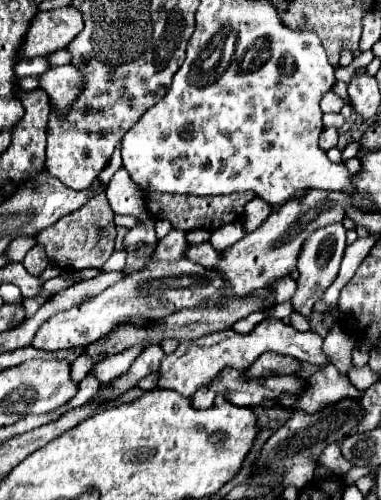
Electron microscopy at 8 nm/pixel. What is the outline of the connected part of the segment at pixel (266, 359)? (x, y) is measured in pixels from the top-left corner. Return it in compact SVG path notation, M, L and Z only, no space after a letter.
M265 352L261 354L253 366L247 368L247 378L257 376L277 376L277 374L293 374L299 368L299 362L295 362L293 356L277 354L277 352Z

